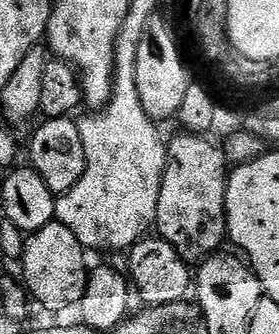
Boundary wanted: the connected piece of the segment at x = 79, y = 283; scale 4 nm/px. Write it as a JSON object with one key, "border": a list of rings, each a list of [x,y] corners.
{"border":[[[53,220],[41,230],[33,230],[24,244],[24,278],[31,297],[52,310],[64,310],[67,306],[83,303],[90,265],[84,259],[86,250],[81,246],[74,232],[60,221]]]}

